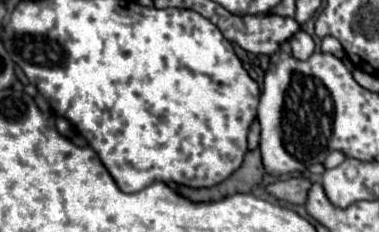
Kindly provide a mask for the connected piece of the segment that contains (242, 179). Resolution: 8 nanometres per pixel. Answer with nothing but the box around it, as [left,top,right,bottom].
[171,148,265,198]

